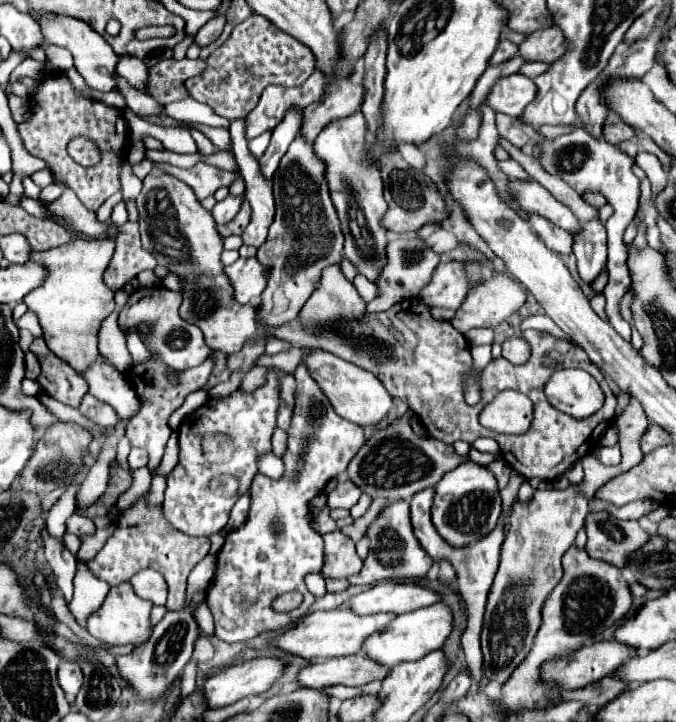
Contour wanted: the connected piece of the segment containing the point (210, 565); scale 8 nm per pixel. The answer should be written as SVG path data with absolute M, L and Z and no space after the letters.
M208 554L201 562L199 562L188 576L186 604L189 607L192 596L198 590L206 589L216 569L216 556Z

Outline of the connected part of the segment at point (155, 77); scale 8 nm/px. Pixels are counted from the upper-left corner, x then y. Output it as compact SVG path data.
M174 58L160 60L148 68L148 92L154 96L154 100L162 100L162 106L168 102L184 100L190 95L184 87L184 80L190 76L202 74L206 68L204 60L174 60Z

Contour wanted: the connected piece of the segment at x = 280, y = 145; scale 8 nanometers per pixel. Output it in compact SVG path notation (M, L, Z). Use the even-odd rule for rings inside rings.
M290 108L284 114L284 118L280 120L280 124L272 130L270 146L268 146L266 154L260 158L260 168L266 178L272 178L272 174L276 172L280 158L286 154L292 138L296 138L296 134L300 132L300 126L302 126L302 110Z

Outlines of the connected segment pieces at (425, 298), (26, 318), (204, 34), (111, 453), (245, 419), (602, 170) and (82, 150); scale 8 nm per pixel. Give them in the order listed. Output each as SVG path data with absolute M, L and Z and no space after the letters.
M448 262L440 264L434 270L432 280L424 286L424 290L420 290L418 298L428 306L458 310L466 294L468 294L468 282L460 262Z
M26 312L26 314L24 314L16 324L18 324L18 328L26 328L26 330L30 330L34 336L42 336L40 322L38 322L36 314L32 314L32 312Z
M216 16L216 18L212 18L212 22L206 22L206 24L198 30L198 34L196 34L196 42L198 42L200 46L208 46L208 44L212 44L212 42L218 40L218 36L222 34L224 24L226 24L226 18L224 18L224 16Z
M120 420L116 424L116 428L106 438L102 438L100 456L94 462L94 466L90 468L86 480L78 488L78 494L76 494L76 512L86 510L88 506L92 506L104 494L104 490L108 486L108 466L110 466L112 458L116 458L116 444L124 436L126 424L128 424L128 420Z
M272 368L268 372L268 384L260 386L252 394L244 394L240 390L232 392L228 398L222 400L208 400L202 408L192 412L178 428L180 438L180 460L178 466L168 474L168 488L164 496L164 516L168 516L168 522L182 530L184 534L192 536L212 536L220 532L228 518L234 502L250 488L250 482L254 474L258 472L256 460L260 454L270 452L270 436L276 428L276 406L278 406L278 394L276 394L276 374L278 370Z
M576 128L574 132L556 136L552 140L542 138L538 142L538 148L540 148L538 162L548 174L562 178L578 194L586 194L586 192L602 194L606 198L606 202L614 208L614 214L606 222L606 230L608 230L608 264L606 264L606 268L608 268L608 276L610 276L610 280L604 288L606 316L608 316L608 322L614 326L616 332L620 332L622 338L630 338L630 324L620 316L618 304L632 286L630 270L626 266L628 250L626 250L626 244L622 242L622 234L628 228L628 224L634 220L638 196L640 196L640 180L632 174L634 160L630 156L626 156L624 152L620 152L616 146L608 144L604 138L592 138L584 128Z
M74 138L69 143L72 143L68 147L69 155L80 162L82 166L92 166L96 164L96 160L100 160L100 150L98 146L88 140L88 138Z

